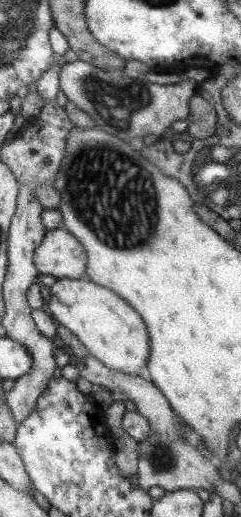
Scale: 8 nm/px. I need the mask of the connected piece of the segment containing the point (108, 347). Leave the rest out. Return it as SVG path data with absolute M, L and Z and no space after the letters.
M57 278L49 287L50 297L45 310L74 334L88 354L114 371L130 375L144 375L150 351L149 334L145 322L116 292L92 283L90 279Z

